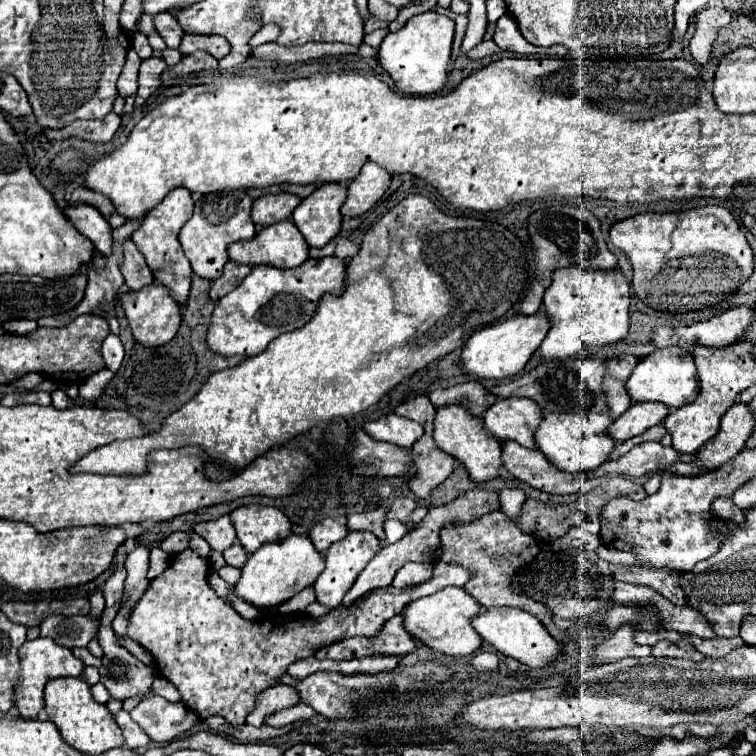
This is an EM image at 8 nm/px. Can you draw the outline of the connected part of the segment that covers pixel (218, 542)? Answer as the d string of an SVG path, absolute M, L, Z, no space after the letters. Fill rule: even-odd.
M228 515L220 517L216 521L200 523L200 525L196 525L194 531L202 539L206 539L214 551L220 551L220 553L226 551L236 541L236 531L234 531L234 525L232 525L232 521L230 521Z

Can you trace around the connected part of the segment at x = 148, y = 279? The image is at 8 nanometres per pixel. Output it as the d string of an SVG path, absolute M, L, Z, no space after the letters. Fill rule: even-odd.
M130 239L124 243L124 265L120 267L120 271L122 271L130 291L138 291L138 289L154 283L152 271L148 269L144 255L136 249L136 245Z

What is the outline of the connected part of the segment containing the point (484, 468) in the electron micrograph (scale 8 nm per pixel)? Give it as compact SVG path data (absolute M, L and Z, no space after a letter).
M442 407L442 411L436 411L434 441L442 451L452 455L454 459L460 459L460 463L466 467L474 483L484 483L500 477L500 469L502 469L500 443L494 443L494 439L490 439L490 435L482 431L482 419L470 419L470 415L462 411L462 407Z

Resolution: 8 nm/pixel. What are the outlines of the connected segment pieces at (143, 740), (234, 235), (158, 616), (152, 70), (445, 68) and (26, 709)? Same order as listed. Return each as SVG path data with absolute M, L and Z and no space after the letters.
M120 711L114 719L116 719L118 727L120 727L122 733L124 733L126 747L130 747L130 749L138 749L138 747L144 747L144 745L150 743L150 737L140 729L138 723L134 723L134 721L130 719L128 711Z
M222 191L222 195L206 195L196 201L194 215L180 229L180 243L184 247L184 255L188 257L192 271L204 279L216 279L222 275L222 267L228 261L228 245L234 241L252 239L256 235L256 227L252 223L252 199L246 191Z
M192 549L176 555L174 561L170 559L170 567L150 581L146 595L142 595L142 601L130 613L128 631L152 655L158 675L178 689L190 711L200 715L200 719L222 715L232 725L244 723L248 711L254 707L254 697L274 685L276 677L290 663L312 657L318 649L346 637L372 637L386 619L402 613L410 601L432 595L442 587L462 587L470 581L470 569L438 559L434 563L434 575L426 583L402 589L394 589L392 585L382 587L366 593L350 607L336 607L318 619L298 615L284 617L282 623L248 623L218 599L206 583L206 571L208 561Z
M150 57L146 61L142 61L140 67L140 77L138 77L138 93L136 93L136 105L144 105L144 101L160 87L160 75L166 69L166 61L164 59L156 59Z
M436 11L416 15L410 25L388 33L380 45L378 61L392 77L396 89L408 95L432 95L446 87L450 73L450 51L454 39L454 21Z
M38 637L34 641L26 641L20 651L20 679L14 689L14 707L18 709L22 719L36 719L40 709L44 707L44 685L54 677L78 677L82 675L84 663L72 655L70 649L54 643L52 639Z

